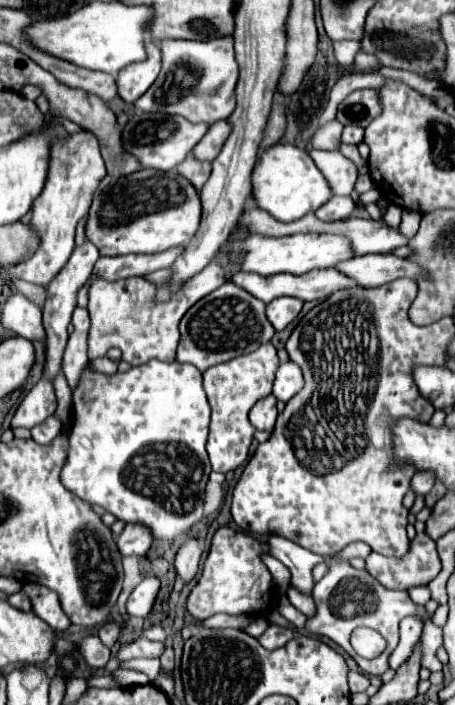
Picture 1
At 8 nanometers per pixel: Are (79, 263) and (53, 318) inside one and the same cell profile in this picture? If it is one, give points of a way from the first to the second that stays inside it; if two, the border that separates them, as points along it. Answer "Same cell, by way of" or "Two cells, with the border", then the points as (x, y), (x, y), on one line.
Same cell, by way of (70, 287), (61, 311)

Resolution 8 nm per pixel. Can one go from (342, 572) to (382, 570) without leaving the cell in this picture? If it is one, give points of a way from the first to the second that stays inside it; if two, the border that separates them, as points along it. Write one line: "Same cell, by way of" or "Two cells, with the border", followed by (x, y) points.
Two cells, with the border (365, 570), (368, 571), (368, 573), (372, 575), (373, 578), (376, 578), (382, 585), (384, 585), (384, 587), (387, 587), (388, 589), (407, 590)

